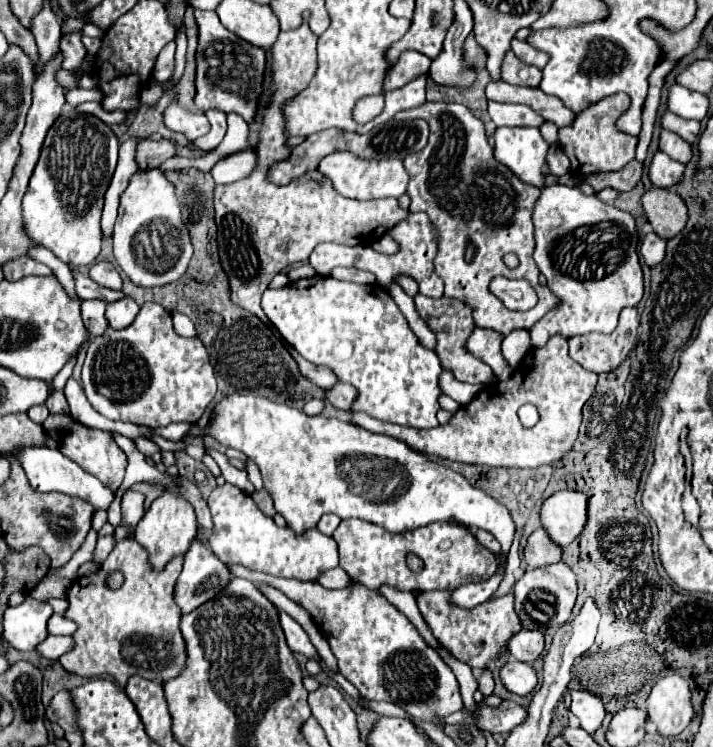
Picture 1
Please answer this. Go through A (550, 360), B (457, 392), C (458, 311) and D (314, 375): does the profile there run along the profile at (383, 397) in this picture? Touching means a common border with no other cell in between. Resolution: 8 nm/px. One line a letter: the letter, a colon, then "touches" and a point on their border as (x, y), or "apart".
A: touches (394, 423)
B: touches (441, 384)
C: touches (438, 360)
D: touches (319, 365)

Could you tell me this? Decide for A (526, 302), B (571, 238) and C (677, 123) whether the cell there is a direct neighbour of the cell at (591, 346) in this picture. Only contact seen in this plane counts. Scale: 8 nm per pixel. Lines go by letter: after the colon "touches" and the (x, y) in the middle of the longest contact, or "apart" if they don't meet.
A: apart
B: touches (604, 333)
C: apart

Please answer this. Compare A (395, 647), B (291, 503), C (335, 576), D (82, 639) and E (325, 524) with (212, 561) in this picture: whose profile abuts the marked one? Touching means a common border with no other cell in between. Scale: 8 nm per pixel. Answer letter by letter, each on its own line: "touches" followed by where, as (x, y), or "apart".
A: touches (229, 570)
B: apart
C: apart
D: touches (174, 586)
E: apart

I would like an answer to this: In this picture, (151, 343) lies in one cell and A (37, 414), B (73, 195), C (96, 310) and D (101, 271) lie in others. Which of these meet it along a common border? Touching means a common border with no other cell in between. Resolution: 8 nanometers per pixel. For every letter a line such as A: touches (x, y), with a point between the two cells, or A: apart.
A: apart
B: apart
C: touches (99, 335)
D: apart

